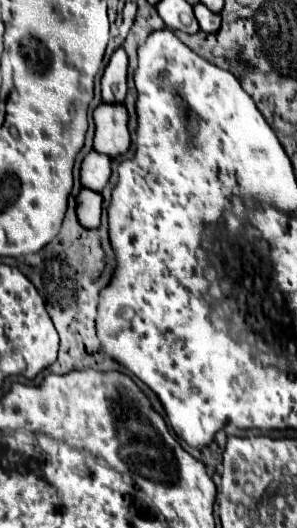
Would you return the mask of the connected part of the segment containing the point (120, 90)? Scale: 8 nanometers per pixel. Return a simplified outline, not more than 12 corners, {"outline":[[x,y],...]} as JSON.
{"outline":[[116,49],[102,75],[102,103],[124,103],[128,57]]}

